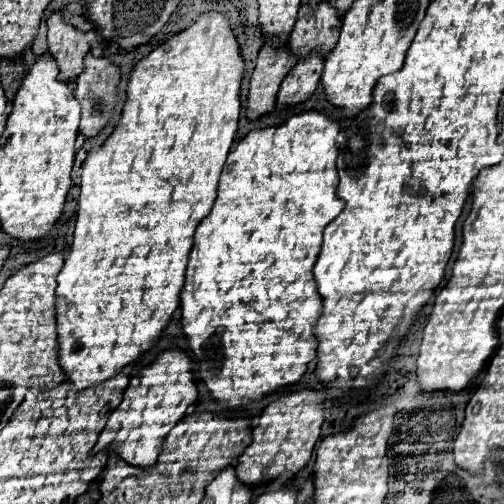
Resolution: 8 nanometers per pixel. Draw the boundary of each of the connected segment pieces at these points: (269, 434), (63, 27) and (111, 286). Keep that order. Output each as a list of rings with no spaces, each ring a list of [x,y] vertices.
[[[297,389],[281,395],[277,401],[269,403],[259,425],[253,429],[253,441],[243,451],[237,463],[239,479],[249,485],[259,485],[279,477],[283,471],[297,473],[311,459],[311,451],[321,435],[321,425],[325,421],[325,407],[321,393],[317,389]]]
[[[55,11],[47,17],[47,41],[49,53],[53,53],[59,65],[61,81],[75,79],[83,69],[83,57],[89,51],[85,33],[65,23],[61,11]]]
[[[207,11],[201,13],[187,29],[173,35],[159,47],[155,47],[143,61],[139,61],[127,81],[127,99],[123,105],[121,119],[113,133],[105,139],[103,145],[93,149],[83,167],[81,175],[81,195],[79,195],[79,213],[77,213],[77,225],[73,235],[73,247],[65,259],[65,265],[61,273],[57,275],[57,333],[59,333],[59,363],[67,373],[67,379],[73,381],[75,389],[85,389],[89,385],[95,385],[97,381],[105,381],[113,377],[121,367],[137,361],[141,353],[145,353],[161,335],[163,327],[169,323],[173,311],[179,307],[179,295],[185,283],[185,271],[187,271],[187,259],[193,245],[193,233],[197,225],[209,215],[215,197],[217,197],[217,181],[223,169],[223,163],[227,159],[227,153],[233,145],[239,113],[241,113],[241,81],[245,73],[245,61],[241,57],[239,41],[231,29],[229,17],[219,11]]]

